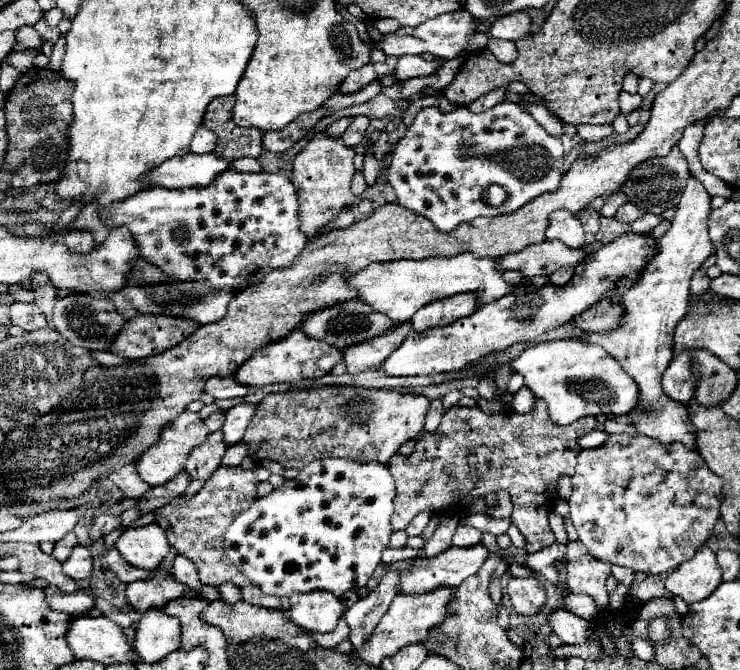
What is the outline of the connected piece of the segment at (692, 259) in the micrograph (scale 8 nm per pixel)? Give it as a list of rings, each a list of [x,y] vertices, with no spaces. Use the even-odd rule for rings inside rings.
[[[689,179],[687,187],[681,195],[681,201],[677,205],[675,219],[671,223],[671,229],[659,239],[659,251],[653,257],[653,261],[643,271],[641,279],[619,299],[619,305],[623,307],[623,319],[621,323],[611,331],[583,331],[575,329],[569,337],[579,339],[589,345],[601,345],[607,349],[621,367],[637,381],[641,391],[639,405],[629,413],[635,421],[635,427],[641,435],[653,437],[661,443],[683,443],[689,449],[697,451],[697,441],[689,411],[683,403],[669,399],[661,389],[661,377],[667,369],[669,361],[673,359],[673,331],[677,323],[685,317],[687,305],[689,305],[689,281],[693,273],[703,265],[707,257],[715,253],[713,243],[707,233],[707,215],[711,211],[711,195],[705,191],[705,187],[699,183],[699,179]]]

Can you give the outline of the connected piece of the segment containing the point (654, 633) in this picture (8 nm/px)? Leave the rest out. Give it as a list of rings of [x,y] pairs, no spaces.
[[[655,617],[649,623],[649,639],[653,639],[655,645],[661,645],[665,641],[669,641],[669,619],[667,617]]]

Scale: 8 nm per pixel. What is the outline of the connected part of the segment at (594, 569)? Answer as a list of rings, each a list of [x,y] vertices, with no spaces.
[[[569,543],[565,555],[565,575],[571,593],[587,593],[595,599],[599,611],[609,609],[609,593],[605,581],[611,575],[611,565],[597,561],[581,543]]]

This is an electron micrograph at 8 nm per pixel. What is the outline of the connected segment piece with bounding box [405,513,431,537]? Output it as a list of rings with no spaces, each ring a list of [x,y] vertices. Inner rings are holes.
[[[419,513],[419,515],[413,519],[413,523],[405,529],[405,533],[407,533],[409,537],[413,537],[413,535],[421,535],[421,533],[425,531],[425,527],[427,527],[429,519],[431,519],[431,515],[429,515],[429,513]]]

